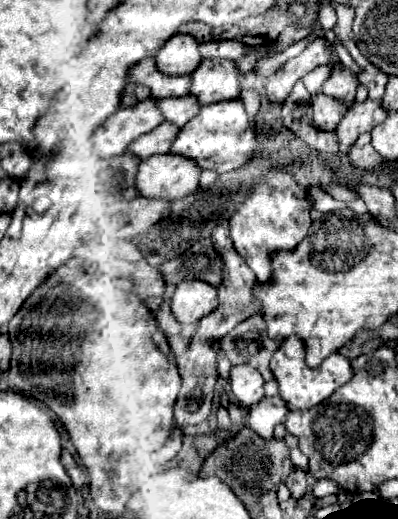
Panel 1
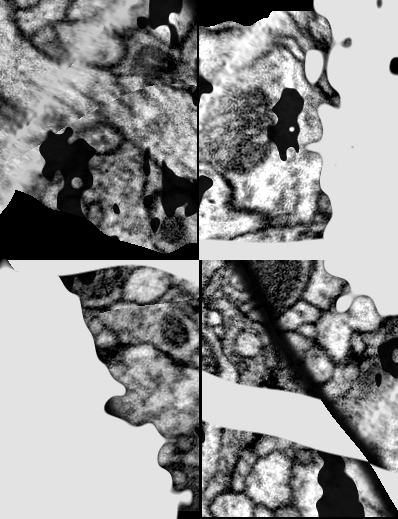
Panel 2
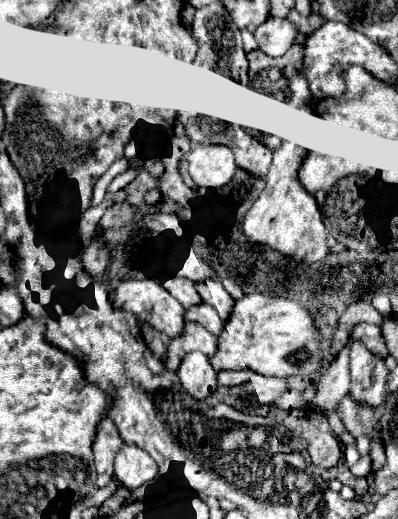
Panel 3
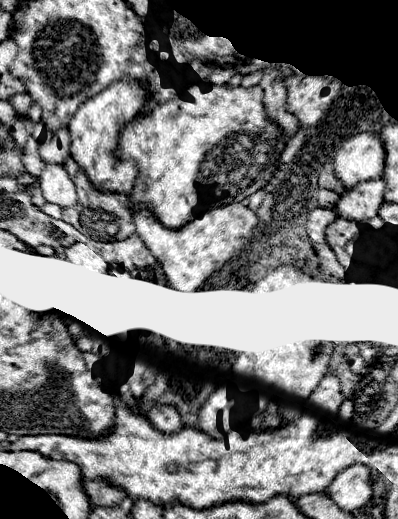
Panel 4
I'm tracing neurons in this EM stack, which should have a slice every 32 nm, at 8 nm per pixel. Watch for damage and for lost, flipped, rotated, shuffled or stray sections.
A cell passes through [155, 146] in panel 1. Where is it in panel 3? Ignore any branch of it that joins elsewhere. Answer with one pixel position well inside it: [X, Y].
[183, 289]

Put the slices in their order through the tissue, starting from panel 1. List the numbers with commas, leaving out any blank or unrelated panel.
1, 2, 4, 3

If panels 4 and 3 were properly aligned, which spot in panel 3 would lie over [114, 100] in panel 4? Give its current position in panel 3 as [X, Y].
[364, 48]

